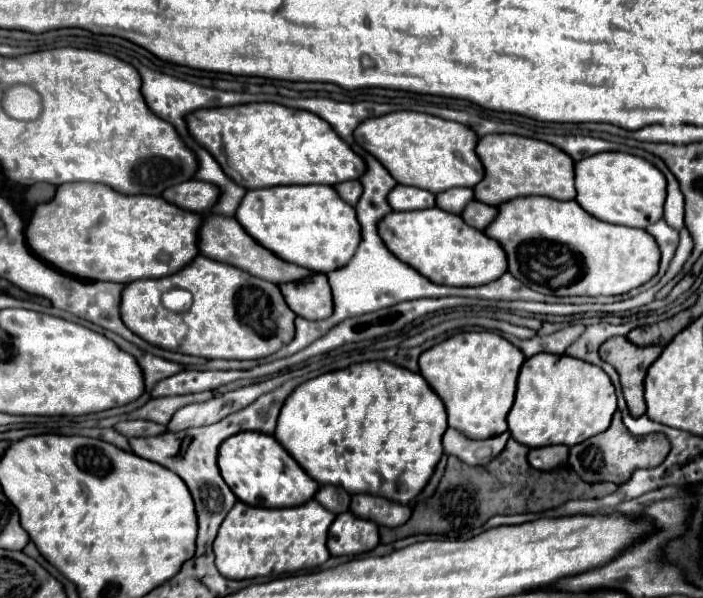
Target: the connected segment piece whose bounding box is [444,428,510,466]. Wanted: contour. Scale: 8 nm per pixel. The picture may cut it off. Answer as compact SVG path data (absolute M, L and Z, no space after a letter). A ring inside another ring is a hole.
M448 428L444 434L444 452L458 456L462 462L470 466L478 464L488 464L492 458L496 458L502 448L506 446L506 440L510 438L510 432L506 430L504 434L486 438L486 440L472 440L458 430Z

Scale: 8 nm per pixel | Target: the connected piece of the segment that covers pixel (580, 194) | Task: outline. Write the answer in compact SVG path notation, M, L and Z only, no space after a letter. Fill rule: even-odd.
M600 152L574 164L576 202L594 218L608 224L646 228L662 218L666 200L664 174L644 158L626 152Z

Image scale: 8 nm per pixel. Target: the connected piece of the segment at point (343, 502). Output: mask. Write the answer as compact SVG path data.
M320 486L320 490L316 492L316 500L334 514L346 512L350 506L350 494L340 486Z

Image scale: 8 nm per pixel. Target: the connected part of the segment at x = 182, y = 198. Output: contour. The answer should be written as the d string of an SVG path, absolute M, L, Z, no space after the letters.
M188 180L182 184L170 186L162 194L166 202L172 202L174 206L180 206L184 210L192 210L196 214L208 212L216 204L218 196L220 196L220 190L216 186L200 180Z

